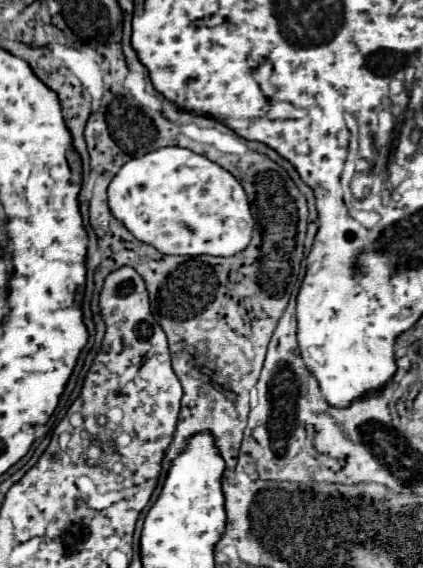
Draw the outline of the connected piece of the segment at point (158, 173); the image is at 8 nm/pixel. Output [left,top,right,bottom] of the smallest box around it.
[109,146,255,256]

